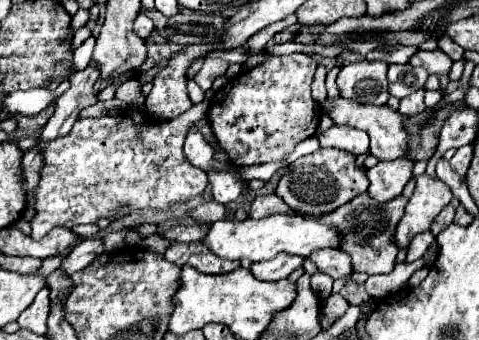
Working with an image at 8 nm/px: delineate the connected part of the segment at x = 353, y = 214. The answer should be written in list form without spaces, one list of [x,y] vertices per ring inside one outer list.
[[[368,192],[356,196],[350,200],[350,204],[344,204],[342,208],[336,208],[334,212],[328,212],[326,216],[310,216],[310,220],[318,220],[320,224],[330,224],[332,228],[338,228],[338,232],[346,232],[346,246],[342,244],[342,250],[350,254],[354,272],[366,272],[366,274],[386,274],[396,264],[398,246],[394,244],[392,236],[396,230],[396,224],[404,216],[404,208],[408,204],[408,198],[402,194],[386,204],[376,204]]]

